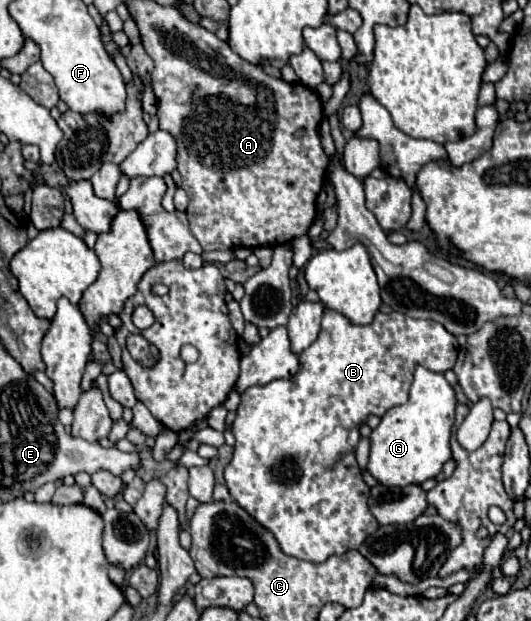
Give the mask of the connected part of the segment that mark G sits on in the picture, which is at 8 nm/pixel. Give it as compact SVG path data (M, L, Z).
M418 366L408 402L390 408L382 416L378 428L372 430L368 472L384 486L422 484L424 480L438 476L442 464L452 458L450 434L454 424L454 408L456 396L446 378Z

